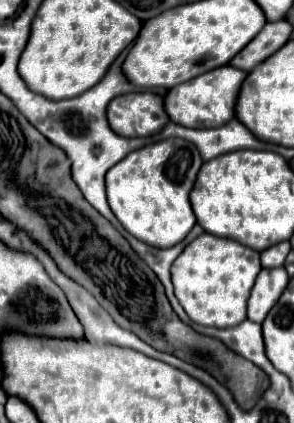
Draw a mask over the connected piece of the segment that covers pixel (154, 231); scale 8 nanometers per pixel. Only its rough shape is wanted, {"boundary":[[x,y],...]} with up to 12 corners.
{"boundary":[[183,138],[133,150],[105,174],[121,226],[155,248],[195,226],[201,164]]}

